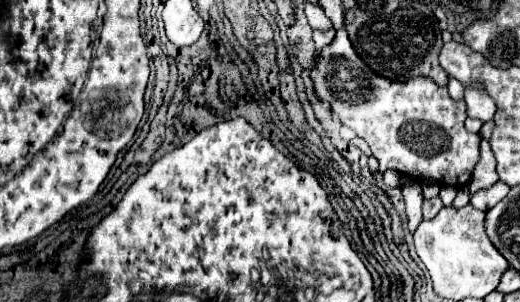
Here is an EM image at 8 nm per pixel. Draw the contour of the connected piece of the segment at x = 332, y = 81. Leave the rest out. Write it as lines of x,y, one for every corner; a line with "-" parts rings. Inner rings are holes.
346,30
336,32
336,38
322,50
310,76
314,80
318,98
338,114
342,124
350,126
360,138
368,142
372,154
380,162
380,172
392,168
400,174
414,178
416,182
436,180
442,186
454,186
454,188
462,188
470,182
472,170
480,160
480,136
470,134
464,128
466,106
464,102
454,102
446,86
438,86
436,82
420,76
408,82
390,82
374,74
354,52

